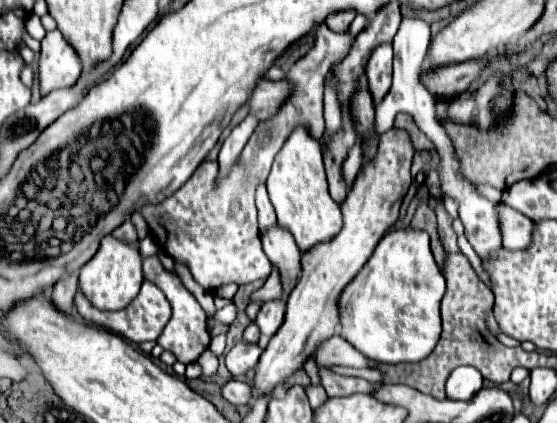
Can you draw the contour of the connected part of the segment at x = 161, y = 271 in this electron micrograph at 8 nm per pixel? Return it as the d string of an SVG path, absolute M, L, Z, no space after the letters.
M149 256L143 260L143 272L145 272L145 280L153 280L157 286L163 288L165 296L169 298L171 302L171 308L173 308L173 316L169 320L169 324L165 326L163 334L159 336L157 344L163 346L165 350L173 352L177 356L179 362L183 364L189 364L189 362L195 362L203 350L207 350L209 342L211 342L211 336L207 332L207 326L205 326L205 312L201 308L201 304L197 302L197 298L183 286L181 278L175 274L175 272L169 272L159 256Z

